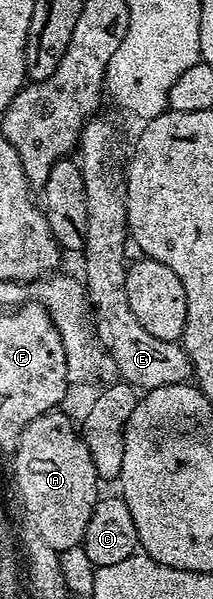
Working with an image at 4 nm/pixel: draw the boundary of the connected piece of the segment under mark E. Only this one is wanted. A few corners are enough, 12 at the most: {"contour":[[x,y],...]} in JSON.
{"contour":[[88,118],[81,251],[93,329],[122,381],[187,382],[179,342],[149,336],[129,308],[127,184],[119,134]]}

